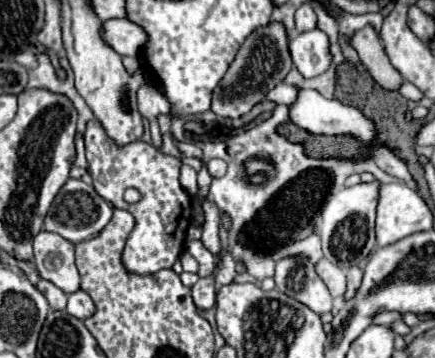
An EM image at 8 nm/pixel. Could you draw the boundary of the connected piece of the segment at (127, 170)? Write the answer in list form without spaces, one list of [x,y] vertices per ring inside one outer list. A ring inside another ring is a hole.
[[[97,119],[87,123],[85,129],[85,153],[87,153],[87,163],[89,163],[89,173],[93,177],[93,187],[95,191],[109,203],[113,203],[117,209],[125,209],[129,211],[135,219],[137,225],[131,231],[125,251],[123,251],[123,263],[129,271],[139,273],[139,275],[149,275],[161,269],[171,269],[173,263],[179,259],[179,255],[183,253],[183,241],[185,241],[185,229],[191,223],[191,197],[189,193],[181,187],[179,183],[179,167],[181,161],[177,157],[165,155],[159,149],[155,149],[151,143],[145,143],[143,139],[137,139],[129,145],[117,145],[113,139],[107,137],[105,129],[101,127],[101,123]],[[127,187],[137,187],[143,195],[143,199],[135,205],[129,205],[123,201],[123,191]]]

